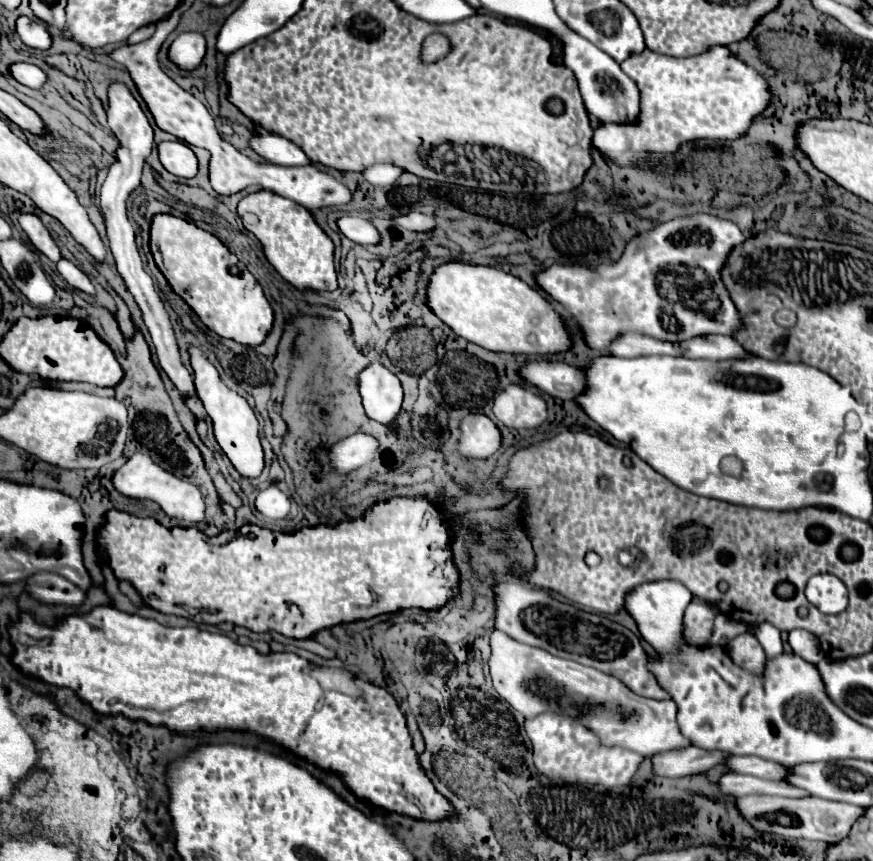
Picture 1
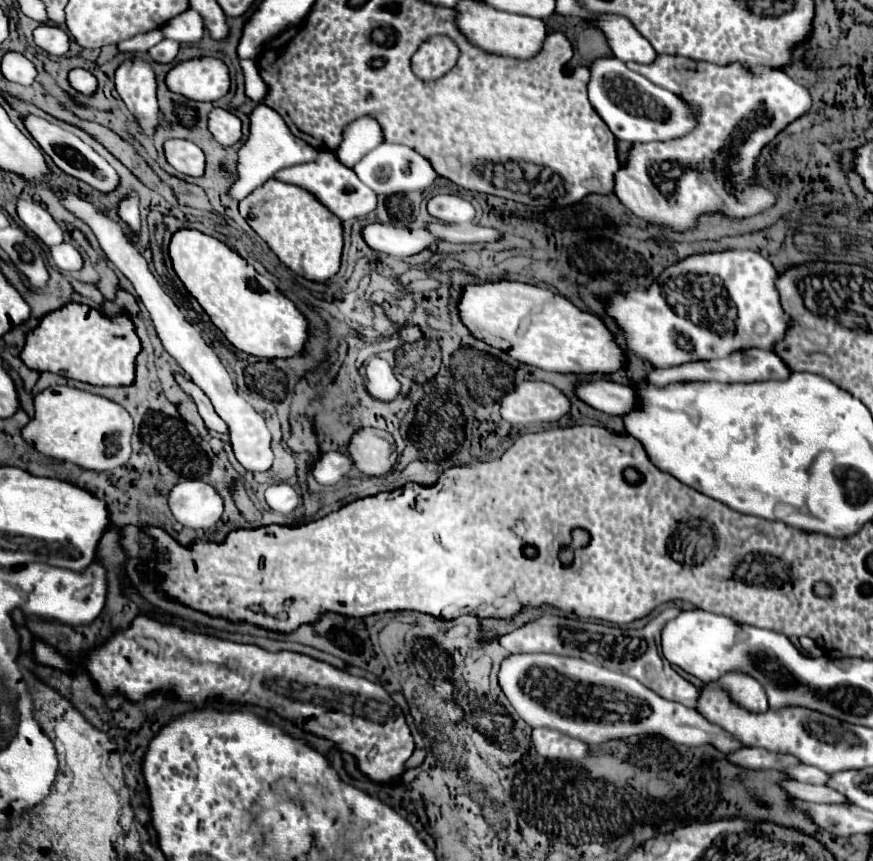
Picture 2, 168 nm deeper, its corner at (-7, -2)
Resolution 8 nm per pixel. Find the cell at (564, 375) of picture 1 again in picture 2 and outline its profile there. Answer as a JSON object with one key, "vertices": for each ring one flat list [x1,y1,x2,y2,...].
{"vertices":[[583,381,577,385,577,395,587,405,607,413,607,415,629,415,639,407,637,391,613,381]]}

